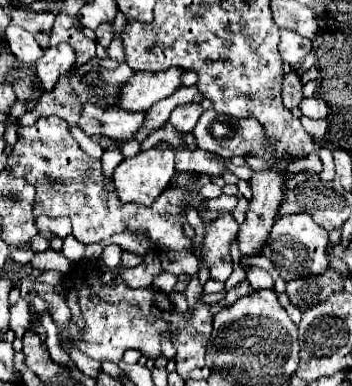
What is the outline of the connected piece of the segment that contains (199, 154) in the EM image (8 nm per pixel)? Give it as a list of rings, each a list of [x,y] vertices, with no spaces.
[[[159,141],[155,145],[157,149],[171,149],[175,153],[175,171],[189,171],[189,173],[205,173],[205,175],[221,175],[221,171],[225,171],[223,163],[217,161],[217,157],[213,153],[207,153],[203,149],[181,149],[181,147],[173,147],[167,141]]]

